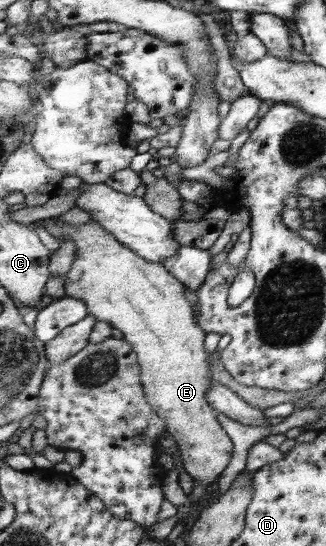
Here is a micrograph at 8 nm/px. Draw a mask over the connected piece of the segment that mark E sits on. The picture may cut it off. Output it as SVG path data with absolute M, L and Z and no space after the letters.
M57 217L44 219L45 230L55 238L70 238L75 245L77 258L71 269L67 271L64 290L67 297L84 300L88 314L95 316L97 321L107 321L116 329L136 351L140 365L140 376L143 380L144 392L148 403L167 421L170 438L175 440L183 458L183 468L193 481L200 485L211 485L220 479L228 468L233 456L233 443L227 438L225 430L215 418L215 409L208 401L208 390L211 387L211 374L207 364L205 350L206 332L196 320L193 304L185 298L184 283L177 280L173 273L163 265L145 261L133 253L127 245L104 229L97 221L89 221L78 227L70 227Z

